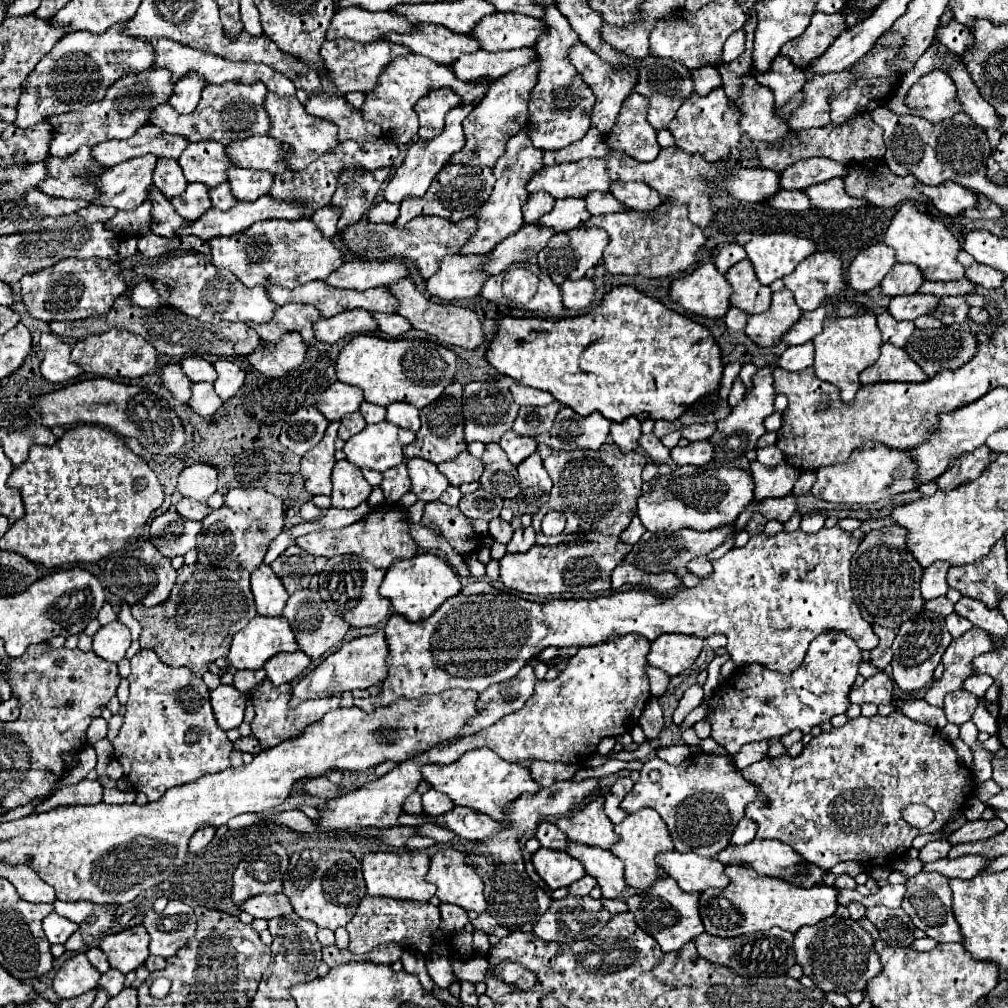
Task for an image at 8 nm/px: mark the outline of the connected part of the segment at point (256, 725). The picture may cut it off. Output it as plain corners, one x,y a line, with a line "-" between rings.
266,679
252,693
254,707
256,707
256,717
252,721
252,733
260,739
260,743
262,743
264,749
274,747
274,745
278,745
278,743
282,743
286,739
298,737
306,727
310,727
312,723
316,723
318,719
322,719
328,711
336,709
340,705
340,697
342,697
342,695
334,695
334,697
324,697
324,699
310,699
310,701
304,701
302,705
298,705
298,709
290,709
288,707
290,693
292,693
292,685
290,683
284,683
280,687
276,687
276,685
272,685
270,679

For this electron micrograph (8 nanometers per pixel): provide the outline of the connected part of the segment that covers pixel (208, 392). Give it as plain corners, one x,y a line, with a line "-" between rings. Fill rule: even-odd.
192,383
190,391
192,391
192,397
190,397
188,405
200,417
210,417
220,409
222,399
218,395
214,395
212,383

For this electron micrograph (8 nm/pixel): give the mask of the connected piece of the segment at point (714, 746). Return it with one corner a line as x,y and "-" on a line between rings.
708,738
705,740
698,739
698,743
696,743
696,745
699,745
705,753
714,753
715,755
728,757
728,759
732,761
734,769
738,770
734,764
733,756
730,755
723,747
720,747
712,738

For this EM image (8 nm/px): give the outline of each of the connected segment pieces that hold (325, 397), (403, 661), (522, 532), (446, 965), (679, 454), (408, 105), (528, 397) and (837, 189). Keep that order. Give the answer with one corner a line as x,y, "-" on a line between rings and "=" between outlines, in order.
332,383
324,393
320,393
316,407
328,421
340,421
344,415
360,409
364,395
358,387
348,383
=
838,525
832,529
824,527
818,533
804,533
798,529
794,533
780,531
772,537
764,533
754,535
746,547
730,549
722,559
714,561
714,575
668,599
656,597
650,591
626,591
596,599
556,599
540,605
510,593
482,593
452,597
438,613
418,623
410,623
402,615
392,613
384,627
390,651
386,657
388,675
382,681
382,695
378,699
382,705
390,705
398,697
418,699
426,693
442,693
452,687
484,691
494,683
518,675
518,671
546,647
588,647
628,633
642,635
648,641
654,641
662,633
696,637
722,633
728,637
728,655
734,663
740,663
740,667
758,663
780,673
796,671
804,661
810,641
830,629
846,633
862,651
870,651
878,645
878,637
872,625
862,619
850,589
850,559
858,545
860,539
854,539
850,531
=
518,527
514,531
512,541
508,543
508,551
506,553
526,553
534,543
536,543
534,529
532,527
=
428,955
426,957
426,963
428,963
428,973
432,977
434,983
438,983
438,987
442,989
448,989
456,979
454,975
454,969
452,969
452,963
448,957
440,957
440,955
=
710,441
690,443
688,447
674,447
672,461
676,465
706,465
712,461
714,445
=
408,53
406,57
398,57
398,59
390,61
390,65
386,65
386,69
380,73
378,85
370,93
366,93
364,105
360,109
362,117
366,121
380,125
382,133
386,137
390,137
394,143
404,145
412,139
412,135
418,133
418,117
414,113
416,101
420,97
424,97
430,89
438,89
438,87
454,89
462,97
462,103
478,103
484,97
488,83
474,85
474,83
458,81
452,73
452,67
434,63
432,59
426,59
422,55
416,55
416,53
=
514,383
514,385
510,387
510,393
512,393
512,397
514,397
514,403
520,405
520,407
526,407
526,405
530,405
530,407
540,407
540,405
548,405
548,403
554,401
554,397
550,397
550,393
538,391
538,389
534,389
534,387
522,387
522,385
518,385
518,383
=
830,179
826,183
812,185
804,193
808,195
812,207
824,209
824,211
842,211
842,209
848,209
848,207
866,205
866,201
858,201
858,199
846,195
842,179

